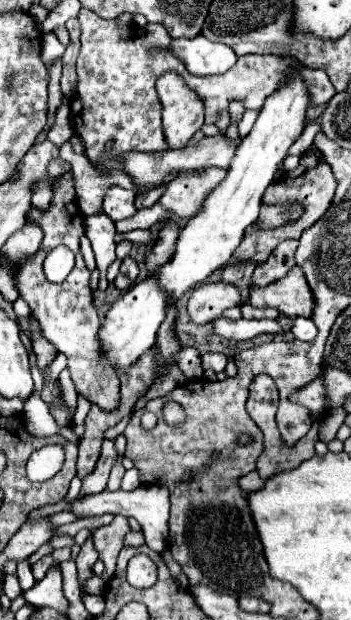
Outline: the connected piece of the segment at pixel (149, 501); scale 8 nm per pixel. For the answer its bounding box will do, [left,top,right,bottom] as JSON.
[70,485,170,553]

